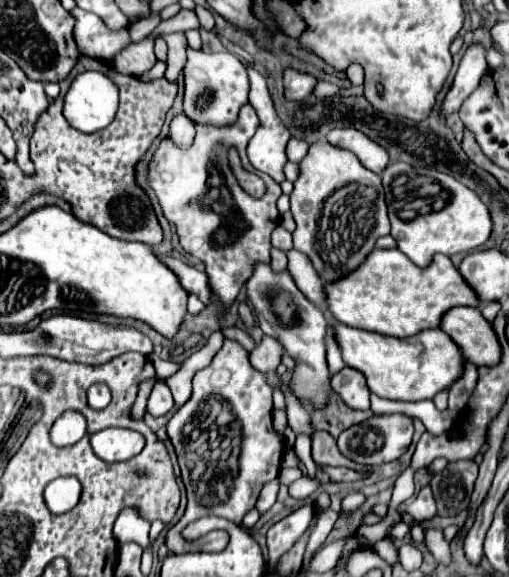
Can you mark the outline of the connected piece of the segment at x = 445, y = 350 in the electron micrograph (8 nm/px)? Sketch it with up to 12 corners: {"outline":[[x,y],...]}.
{"outline":[[334,328],[370,392],[432,400],[464,374],[440,328],[406,340]]}

